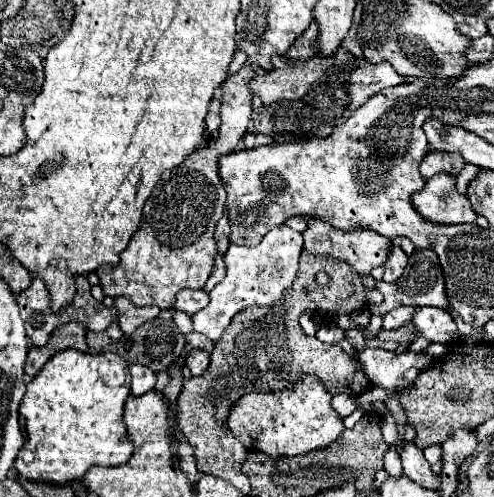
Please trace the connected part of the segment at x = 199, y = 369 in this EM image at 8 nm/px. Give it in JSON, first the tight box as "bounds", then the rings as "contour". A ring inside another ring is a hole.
{"bounds":[186,349,210,375],"contour":[[[192,349],[190,355],[186,357],[186,365],[188,365],[192,375],[202,375],[208,367],[208,361],[210,361],[210,353],[200,351],[200,349]]]}

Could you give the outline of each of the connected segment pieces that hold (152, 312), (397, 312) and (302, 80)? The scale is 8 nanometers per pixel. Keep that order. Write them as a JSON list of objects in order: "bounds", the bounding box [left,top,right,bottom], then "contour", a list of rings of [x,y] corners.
[{"bounds":[114,297,160,335],"contour":[[[126,297],[114,299],[114,307],[116,307],[116,311],[118,311],[120,329],[122,329],[126,335],[134,333],[142,323],[152,321],[152,319],[158,317],[158,313],[160,313],[160,309],[158,309],[156,305],[138,307],[138,305],[134,305],[130,299],[126,299]]]},{"bounds":[384,307,416,329],"contour":[[[398,307],[392,309],[390,313],[384,315],[384,329],[396,329],[400,325],[404,325],[410,317],[414,317],[416,309],[414,307]]]},{"bounds":[250,45,354,105],"contour":[[[340,45],[332,57],[316,55],[308,61],[286,61],[284,67],[276,67],[250,81],[252,93],[260,95],[264,105],[280,99],[302,99],[310,85],[320,79],[330,67],[346,63],[354,67],[354,57]]]}]

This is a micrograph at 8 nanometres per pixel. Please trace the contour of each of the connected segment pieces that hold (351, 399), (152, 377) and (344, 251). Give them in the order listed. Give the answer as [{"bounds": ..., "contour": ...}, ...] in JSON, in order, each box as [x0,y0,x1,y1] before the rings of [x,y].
[{"bounds":[332,393,356,419],"contour":[[[342,393],[342,395],[334,395],[332,397],[332,409],[336,409],[336,413],[346,419],[350,413],[354,413],[356,409],[356,397],[354,395],[348,395],[348,393]]]},{"bounds":[130,365,156,397],"contour":[[[130,365],[130,375],[132,375],[132,383],[130,383],[130,389],[132,389],[132,397],[140,397],[148,391],[154,389],[154,383],[156,383],[156,373],[152,373],[148,367],[144,365]]]},{"bounds":[304,219,390,275],"contour":[[[308,219],[308,229],[304,233],[304,249],[314,253],[314,255],[330,255],[330,257],[338,257],[342,261],[346,261],[348,265],[352,265],[356,269],[358,275],[370,275],[370,271],[378,265],[384,265],[388,261],[388,253],[390,253],[390,239],[378,235],[378,233],[370,233],[364,229],[354,229],[354,233],[342,233],[340,229],[334,229],[330,225],[326,225],[324,221],[316,221],[316,219]]]}]

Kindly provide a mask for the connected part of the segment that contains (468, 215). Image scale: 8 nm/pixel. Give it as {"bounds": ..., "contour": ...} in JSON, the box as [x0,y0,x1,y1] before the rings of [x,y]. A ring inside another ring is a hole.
{"bounds":[412,173,478,223],"contour":[[[450,173],[426,181],[426,187],[412,195],[412,203],[422,217],[434,223],[474,223],[478,217],[468,195],[458,193],[456,177]]]}

